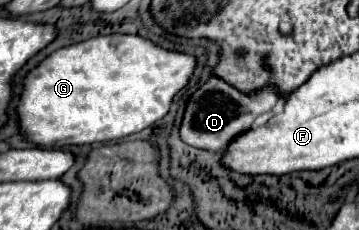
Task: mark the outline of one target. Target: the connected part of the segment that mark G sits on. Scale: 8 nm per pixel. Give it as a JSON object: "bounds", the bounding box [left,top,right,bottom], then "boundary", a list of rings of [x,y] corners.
{"bounds":[16,34,194,148],"boundary":[[[130,34],[98,36],[60,48],[46,56],[36,68],[28,70],[22,80],[22,94],[16,106],[20,134],[38,148],[84,146],[136,134],[168,114],[174,94],[188,84],[194,66],[194,56],[164,50],[146,38]]]}

